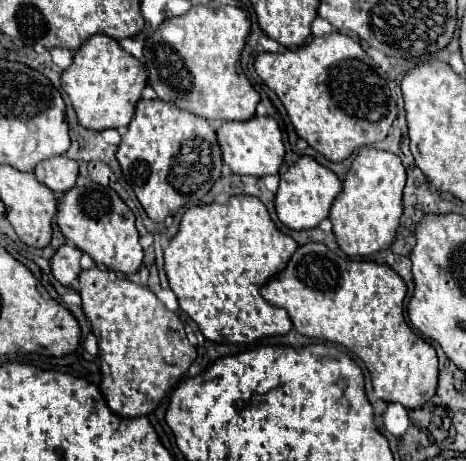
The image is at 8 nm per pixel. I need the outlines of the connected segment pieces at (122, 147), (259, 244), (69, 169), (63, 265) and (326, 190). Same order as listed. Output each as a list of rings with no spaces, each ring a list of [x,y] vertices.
[[[143,98],[135,106],[135,116],[129,122],[125,134],[121,136],[115,156],[137,200],[145,208],[147,216],[155,222],[163,222],[167,216],[173,216],[185,204],[197,204],[203,198],[203,194],[211,190],[215,180],[221,178],[221,164],[223,164],[215,130],[207,124],[205,118],[175,108],[171,104],[165,104],[161,100],[143,100]]]
[[[249,194],[231,196],[225,202],[211,202],[203,206],[191,206],[181,218],[179,232],[171,238],[165,248],[165,274],[169,286],[177,296],[179,308],[197,322],[203,336],[211,342],[231,342],[231,344],[249,344],[263,336],[287,334],[291,330],[291,320],[283,308],[271,306],[259,294],[259,288],[275,272],[281,272],[289,262],[297,242],[283,234],[273,220],[265,204]]]
[[[53,156],[49,160],[43,160],[35,166],[33,174],[41,184],[51,188],[53,192],[65,192],[75,184],[77,178],[77,162],[67,156]]]
[[[69,244],[59,246],[51,258],[51,274],[55,276],[55,280],[59,280],[65,286],[73,284],[81,272],[81,266],[79,266],[81,254],[83,252],[77,250],[75,246],[69,246]]]
[[[301,156],[293,166],[281,172],[279,188],[275,194],[277,218],[291,230],[315,228],[323,218],[327,218],[335,196],[341,192],[341,180],[325,166],[315,162],[311,156]]]

